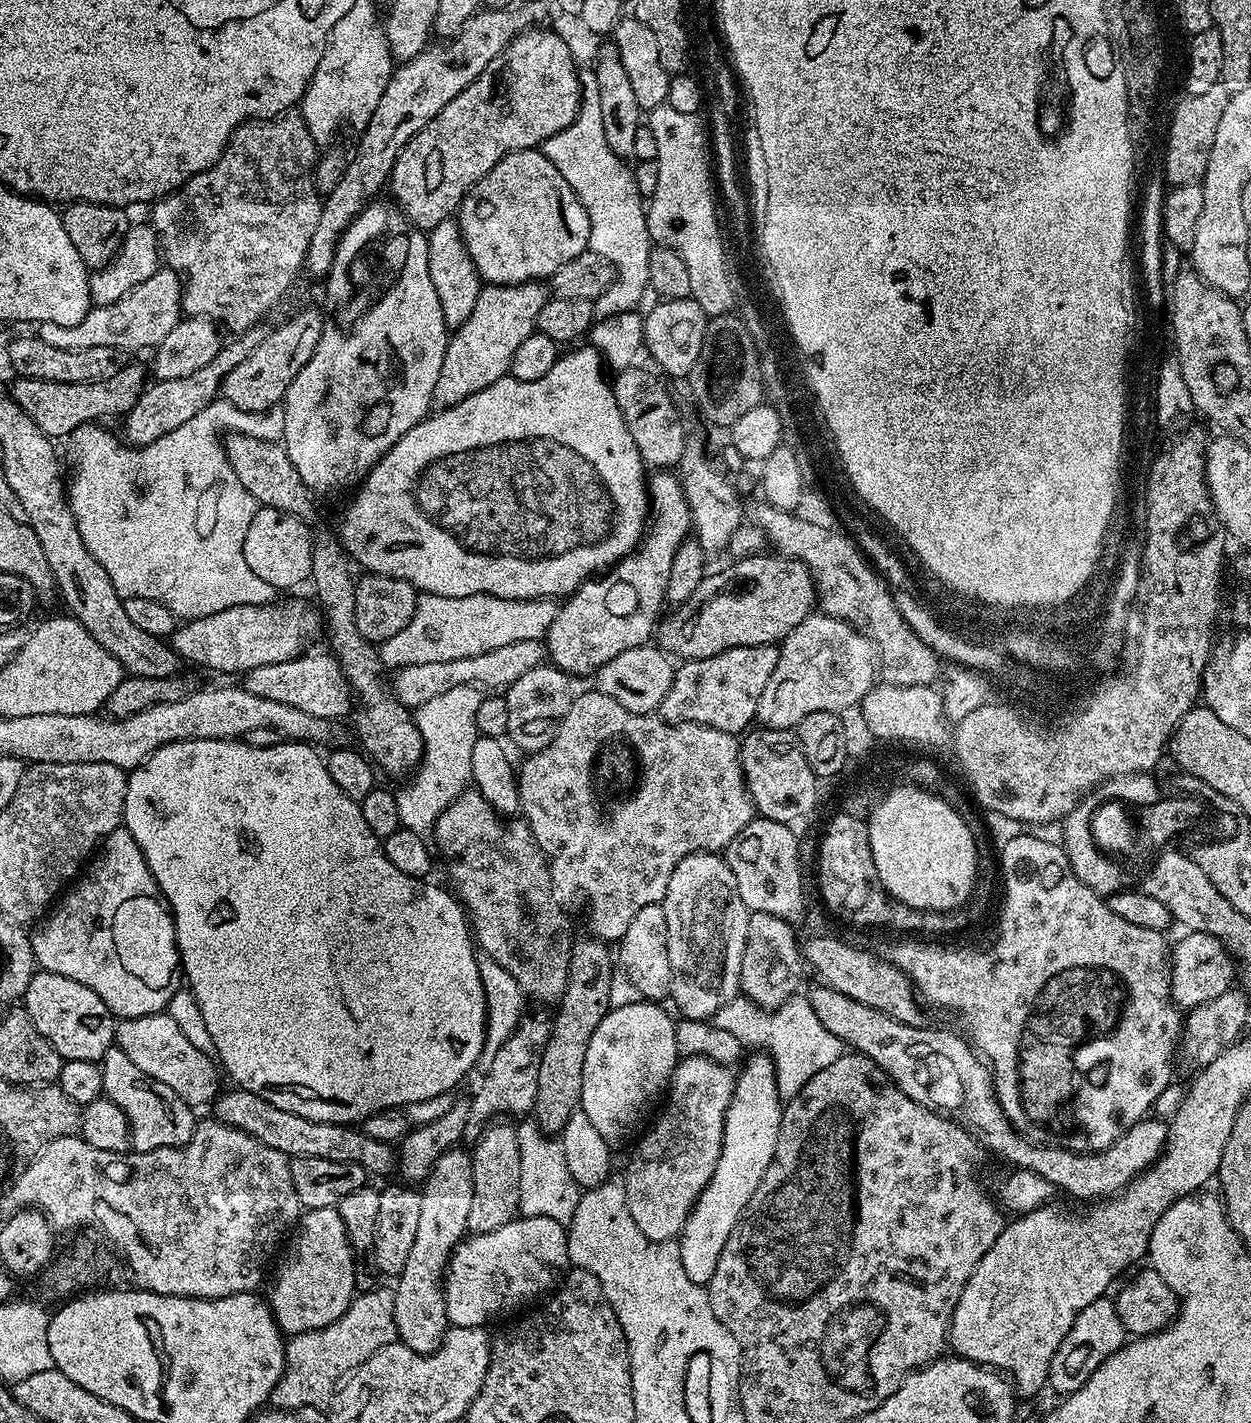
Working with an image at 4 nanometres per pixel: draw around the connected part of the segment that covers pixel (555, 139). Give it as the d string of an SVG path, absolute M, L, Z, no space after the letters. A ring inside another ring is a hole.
M588 70L584 76L584 96L582 92L575 120L549 135L542 145L542 151L550 162L554 162L554 166L558 166L558 174L570 182L570 190L578 194L590 218L588 251L598 254L598 258L606 258L606 262L612 264L614 283L593 303L593 317L608 320L611 316L637 311L641 307L639 304L644 288L646 292L649 287L648 263L654 245L648 233L646 204L636 185L633 169L627 168L624 165L627 163L606 142L602 110L598 106L595 71Z

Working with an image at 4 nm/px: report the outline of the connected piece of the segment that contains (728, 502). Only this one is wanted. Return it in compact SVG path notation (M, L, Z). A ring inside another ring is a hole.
M689 431L686 435L684 453L678 465L678 475L692 510L695 539L700 541L709 557L716 556L719 552L727 553L734 534L745 523L744 508L740 505L740 496L736 493L735 486L727 480L729 477L719 467L717 468L712 465L711 458L704 453L703 438L698 433Z

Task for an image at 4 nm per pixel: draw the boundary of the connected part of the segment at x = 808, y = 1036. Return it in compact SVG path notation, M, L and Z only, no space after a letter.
M740 994L735 1000L719 1008L712 1015L710 1023L734 1034L745 1049L763 1050L772 1057L780 1095L784 1098L797 1096L802 1086L806 1086L806 1082L810 1082L810 1078L818 1074L818 1070L826 1070L826 1066L833 1064L846 1052L842 1041L830 1034L830 1030L826 1030L822 1022L818 1022L818 1014L814 1014L812 1004L804 994L791 996L781 1008L771 1010L759 1008L753 1000Z

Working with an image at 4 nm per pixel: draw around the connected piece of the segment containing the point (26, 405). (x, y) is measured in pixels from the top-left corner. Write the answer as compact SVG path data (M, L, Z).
M132 362L125 363L123 368L118 370L118 374L114 374L110 378L106 378L102 382L90 382L89 384L59 384L58 382L46 382L45 380L25 380L23 378L17 379L16 385L11 385L10 391L14 399L18 402L18 406L22 406L22 410L26 414L30 414L30 418L34 418L34 422L41 430L46 433L50 438L57 438L56 436L64 436L64 438L71 437L72 432L76 428L81 428L84 424L90 424L93 422L103 421L103 416L117 416L117 418L123 418L128 415L128 412L134 406L134 402L138 402L138 398L144 393L146 387L146 379L144 380L144 370L146 374L146 368L140 364L132 364Z

